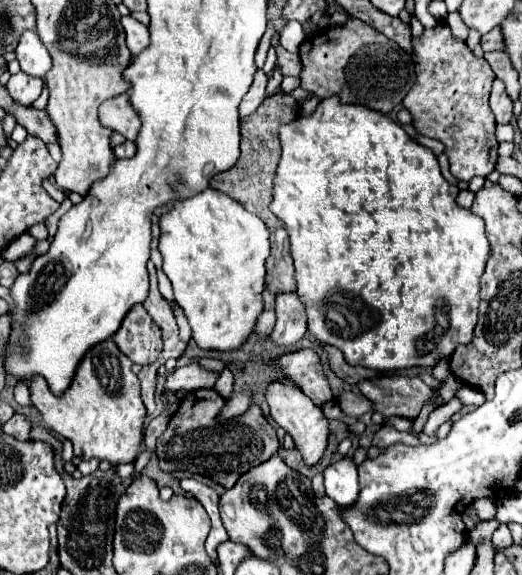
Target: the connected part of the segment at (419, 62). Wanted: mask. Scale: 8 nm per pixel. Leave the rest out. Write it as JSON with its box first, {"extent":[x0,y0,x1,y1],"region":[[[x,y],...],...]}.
{"extent":[402,20,498,182],"region":[[[438,20],[434,28],[412,38],[412,58],[418,78],[402,104],[410,110],[416,132],[444,144],[450,172],[456,180],[470,182],[474,176],[490,174],[498,162],[498,140],[494,138],[496,122],[488,106],[490,86],[496,78],[490,64],[474,56],[464,40],[454,38],[446,20]]]}

